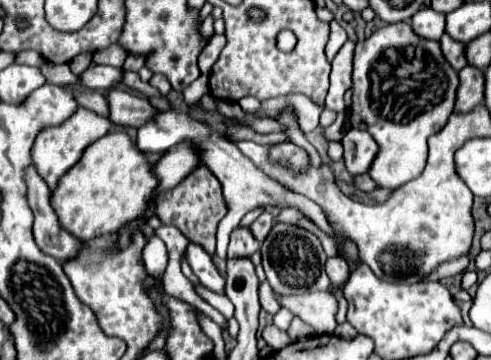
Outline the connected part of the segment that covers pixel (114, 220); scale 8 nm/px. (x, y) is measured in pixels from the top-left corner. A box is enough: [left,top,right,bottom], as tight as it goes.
[51,130,157,240]

